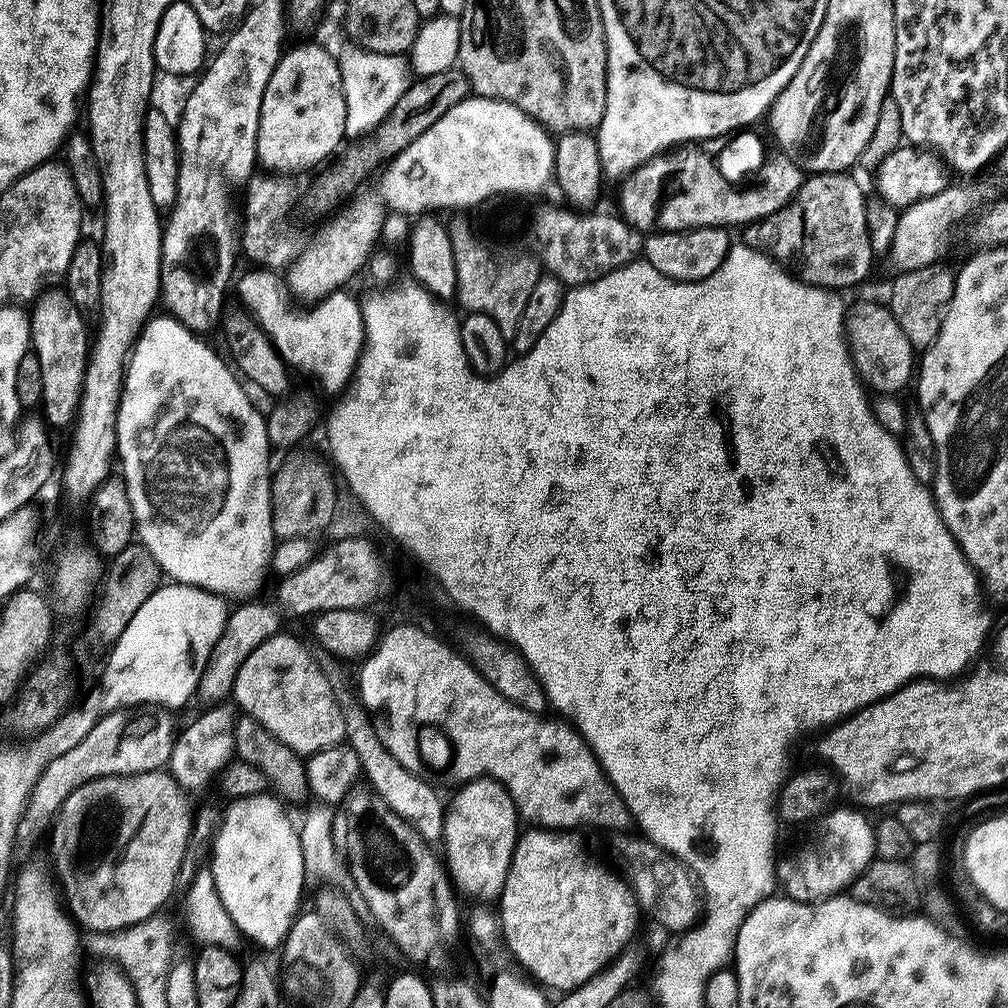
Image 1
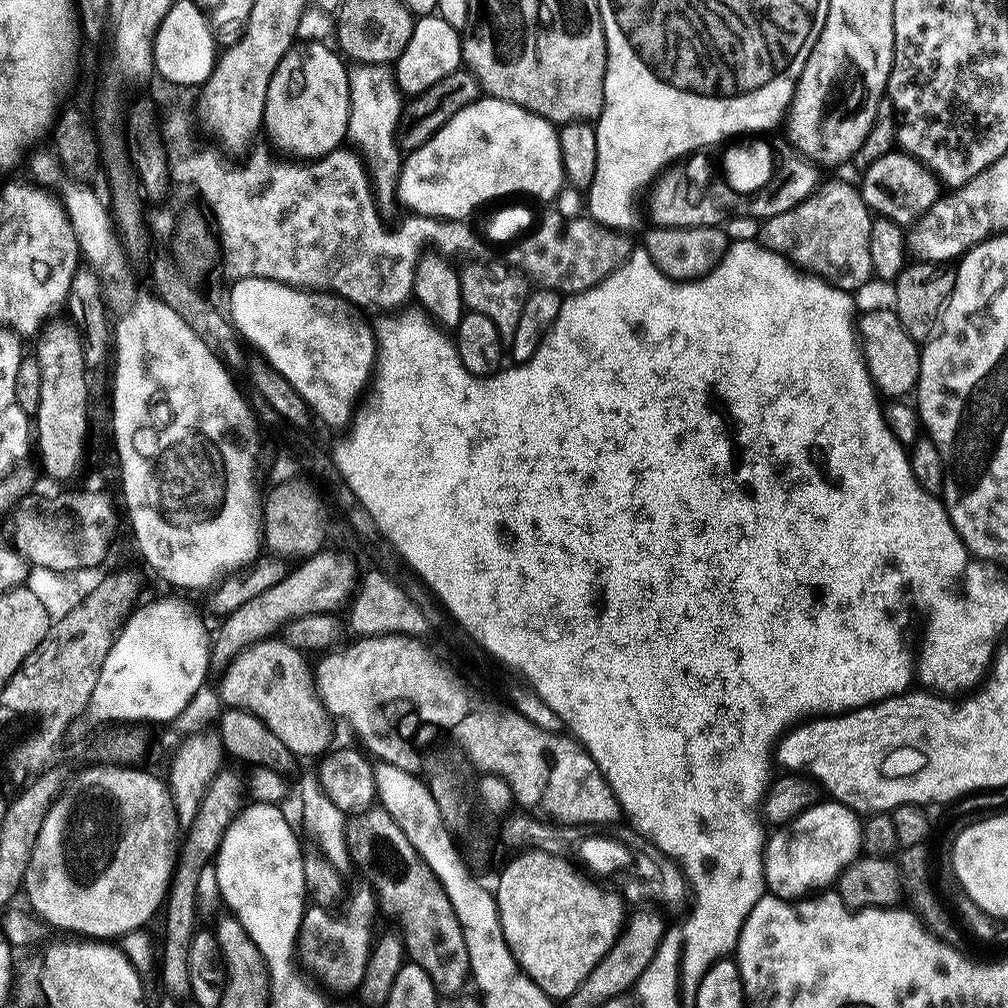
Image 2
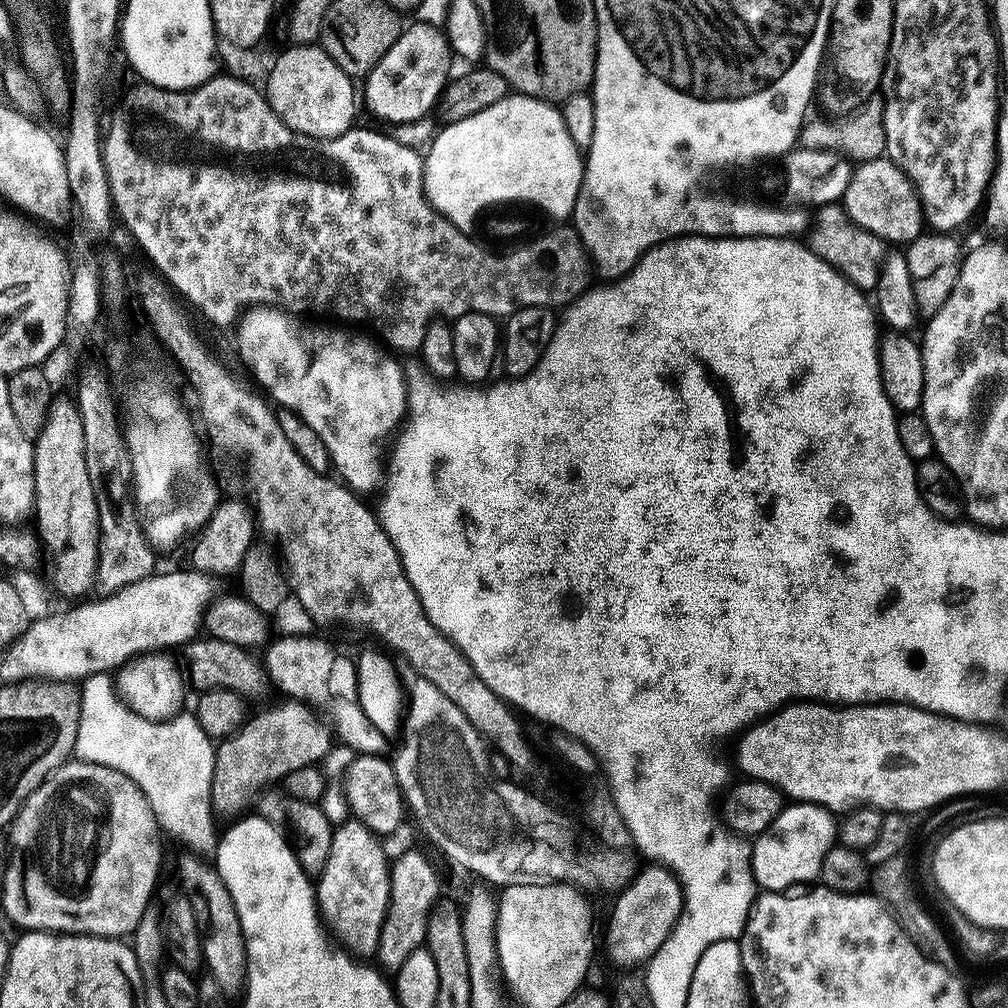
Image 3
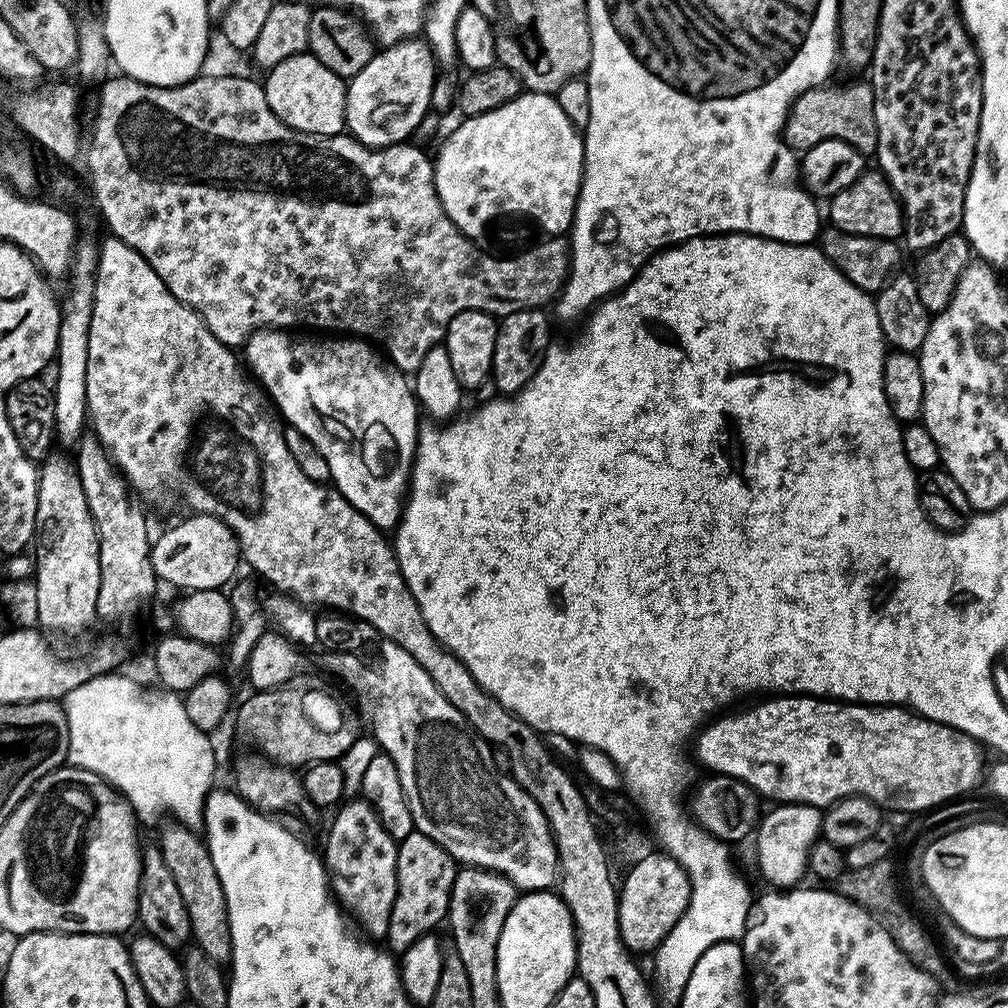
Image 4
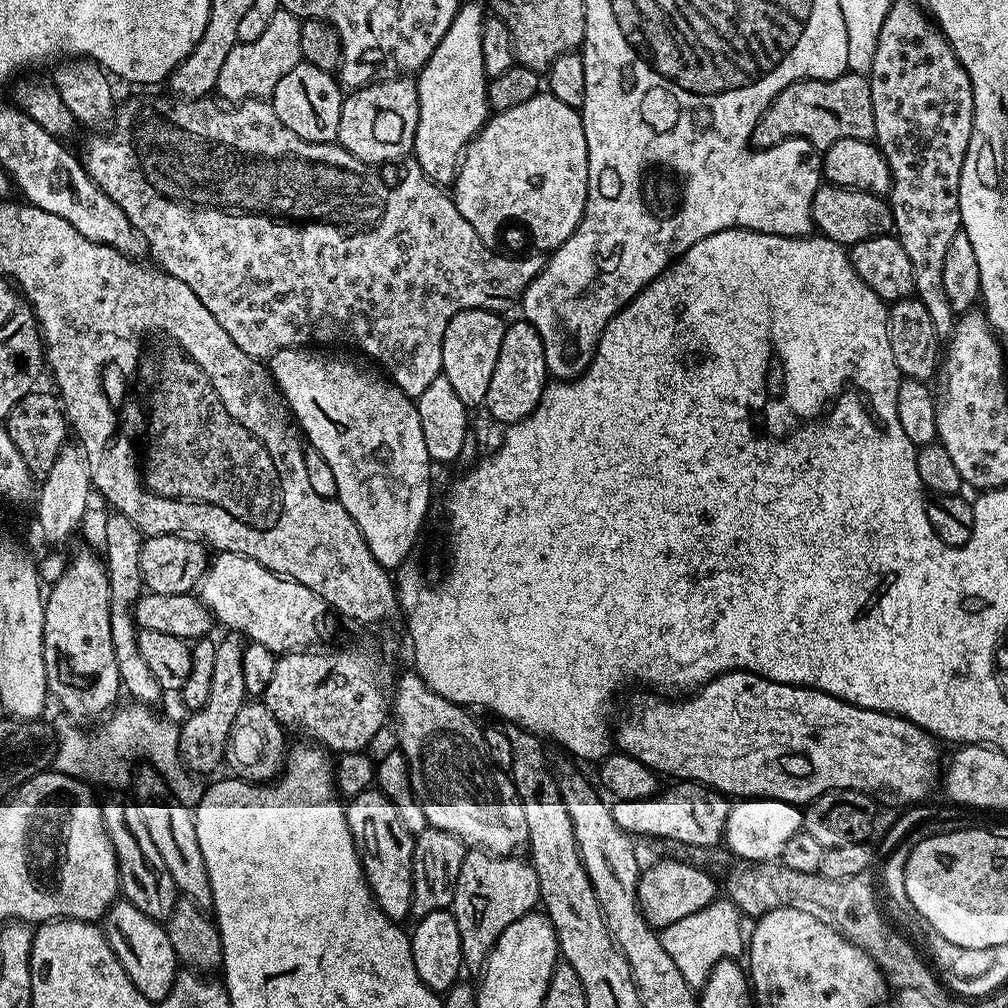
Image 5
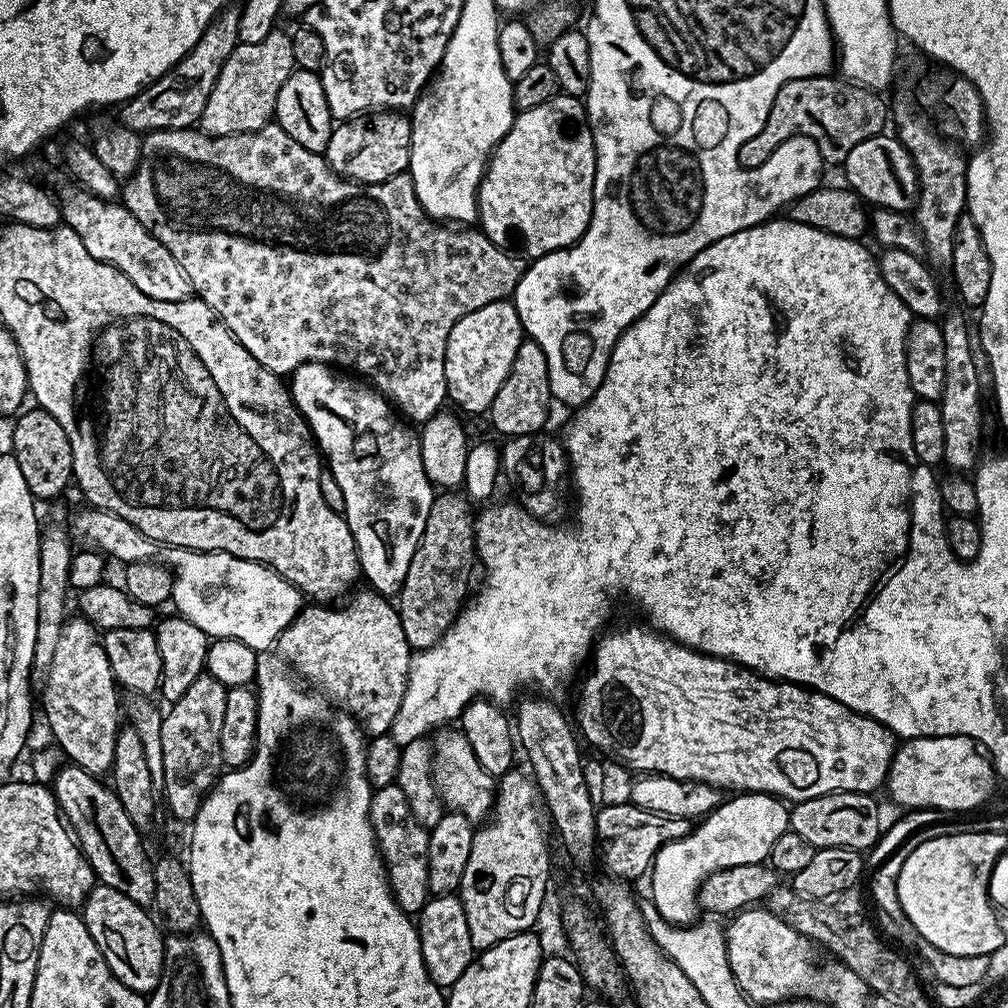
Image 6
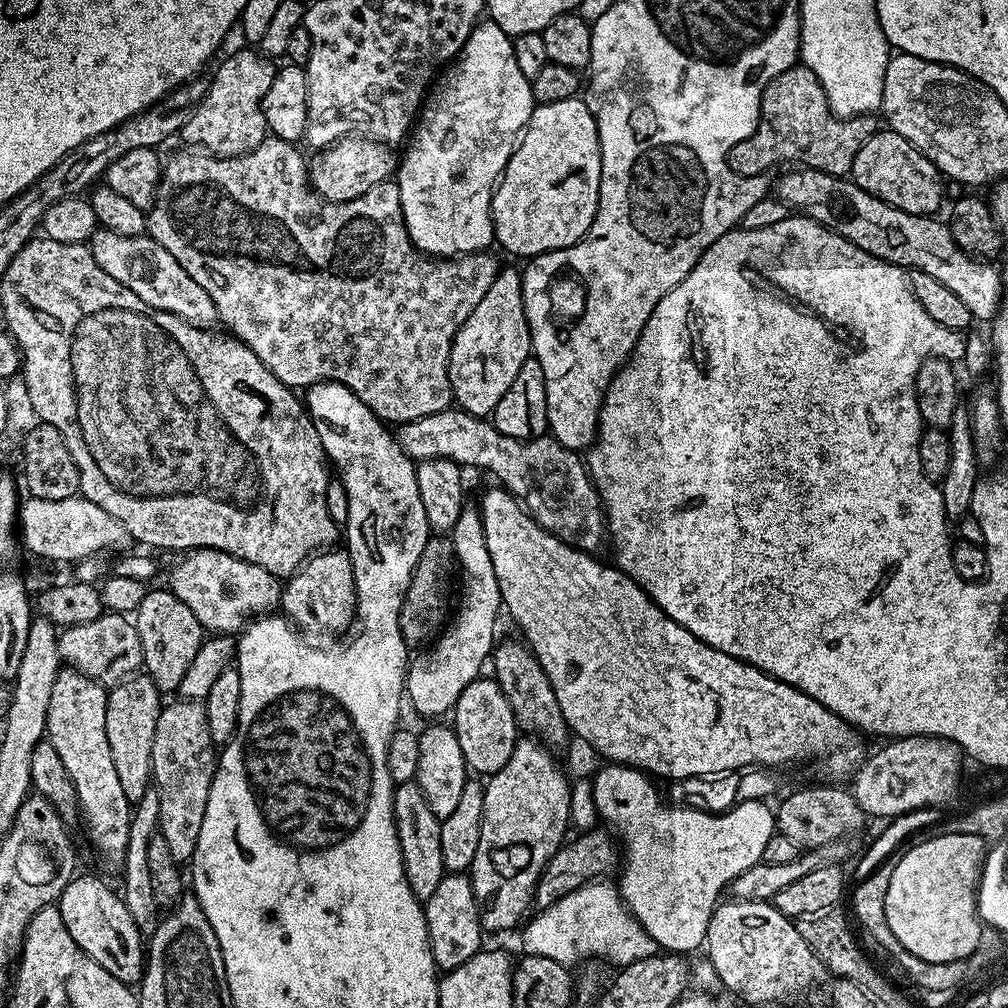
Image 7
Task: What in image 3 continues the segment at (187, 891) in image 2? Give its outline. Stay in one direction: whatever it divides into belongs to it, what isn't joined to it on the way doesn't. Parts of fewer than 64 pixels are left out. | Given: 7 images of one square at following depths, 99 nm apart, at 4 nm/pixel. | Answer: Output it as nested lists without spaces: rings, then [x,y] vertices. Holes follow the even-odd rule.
[[[286,703],[258,713],[253,720],[252,717],[245,719],[241,728],[215,745],[213,813],[239,817],[245,811],[243,808],[259,794],[260,788],[266,787],[271,780],[279,781],[294,770],[313,767],[327,754],[329,729],[325,721],[307,703]]]

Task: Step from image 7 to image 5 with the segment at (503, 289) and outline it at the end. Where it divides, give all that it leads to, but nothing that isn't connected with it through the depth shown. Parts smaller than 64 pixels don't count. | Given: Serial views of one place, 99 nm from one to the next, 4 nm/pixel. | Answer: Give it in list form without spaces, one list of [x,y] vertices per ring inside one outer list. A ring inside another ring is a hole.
[[[485,308],[460,312],[446,326],[446,334],[438,345],[442,350],[440,371],[469,410],[475,409],[475,404],[483,405],[490,378],[494,378],[494,366],[498,366],[498,354],[502,350],[506,327],[504,319],[501,313],[487,312]]]

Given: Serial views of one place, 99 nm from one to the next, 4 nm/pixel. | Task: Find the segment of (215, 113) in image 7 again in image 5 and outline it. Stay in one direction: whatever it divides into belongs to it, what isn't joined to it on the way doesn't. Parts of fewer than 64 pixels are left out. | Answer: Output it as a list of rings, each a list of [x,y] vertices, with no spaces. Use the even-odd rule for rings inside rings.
[[[280,9],[270,18],[268,26],[261,37],[254,42],[238,42],[230,50],[229,57],[222,62],[221,73],[215,91],[223,101],[237,104],[242,100],[265,99],[271,97],[274,87],[294,68],[302,62],[301,26],[299,17],[289,11]]]

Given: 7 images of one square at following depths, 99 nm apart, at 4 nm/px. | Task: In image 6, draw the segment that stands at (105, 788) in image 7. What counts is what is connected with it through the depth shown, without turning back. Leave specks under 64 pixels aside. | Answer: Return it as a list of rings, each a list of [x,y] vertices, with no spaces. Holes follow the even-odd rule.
[[[83,618],[65,619],[61,633],[58,634],[54,658],[51,659],[43,680],[44,716],[48,719],[49,730],[52,731],[51,739],[62,749],[63,755],[71,763],[86,770],[91,776],[103,777],[111,773],[116,734],[122,727],[121,721],[119,722],[120,700],[116,697],[116,692],[118,693],[116,676],[110,670],[110,658],[106,658],[104,641],[95,625]]]

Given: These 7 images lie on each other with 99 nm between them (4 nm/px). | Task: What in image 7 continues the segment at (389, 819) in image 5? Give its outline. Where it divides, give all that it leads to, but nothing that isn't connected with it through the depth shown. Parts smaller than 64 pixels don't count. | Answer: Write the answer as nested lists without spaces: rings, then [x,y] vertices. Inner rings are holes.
[[[415,780],[395,785],[392,794],[392,813],[396,819],[396,833],[402,850],[406,878],[410,882],[410,890],[417,900],[423,902],[430,898],[430,894],[434,894],[434,890],[438,890],[438,882],[442,882],[446,874],[442,862],[441,820],[430,810],[430,802],[426,802]]]

